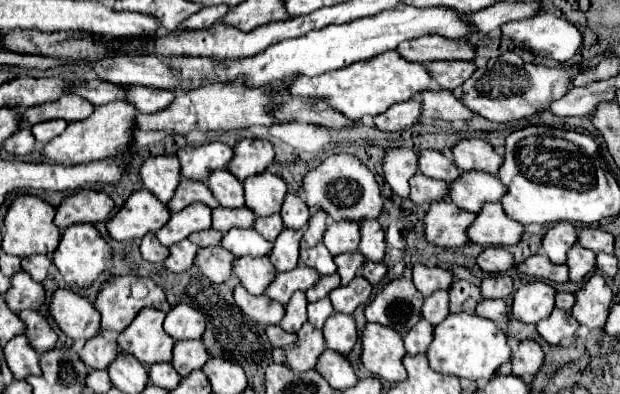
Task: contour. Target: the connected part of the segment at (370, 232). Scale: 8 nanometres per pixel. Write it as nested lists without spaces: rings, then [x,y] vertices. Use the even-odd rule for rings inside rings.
[[[362,220],[360,222],[360,248],[358,252],[364,254],[366,260],[370,262],[382,262],[386,242],[384,242],[384,228],[378,220]]]

